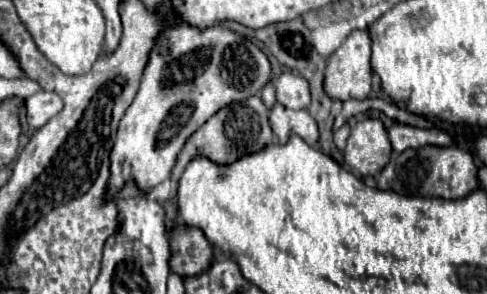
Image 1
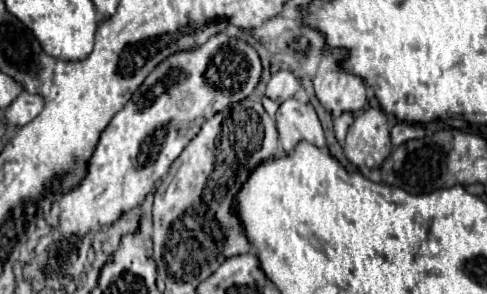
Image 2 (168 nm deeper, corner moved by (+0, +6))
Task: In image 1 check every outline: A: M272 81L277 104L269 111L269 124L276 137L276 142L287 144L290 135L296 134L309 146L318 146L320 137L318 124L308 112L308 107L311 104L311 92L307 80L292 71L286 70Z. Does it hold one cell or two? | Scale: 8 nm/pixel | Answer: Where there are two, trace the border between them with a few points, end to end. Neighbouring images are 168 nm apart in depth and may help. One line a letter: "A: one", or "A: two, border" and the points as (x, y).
A: two, border (277, 104), (279, 103), (292, 109), (307, 109)

